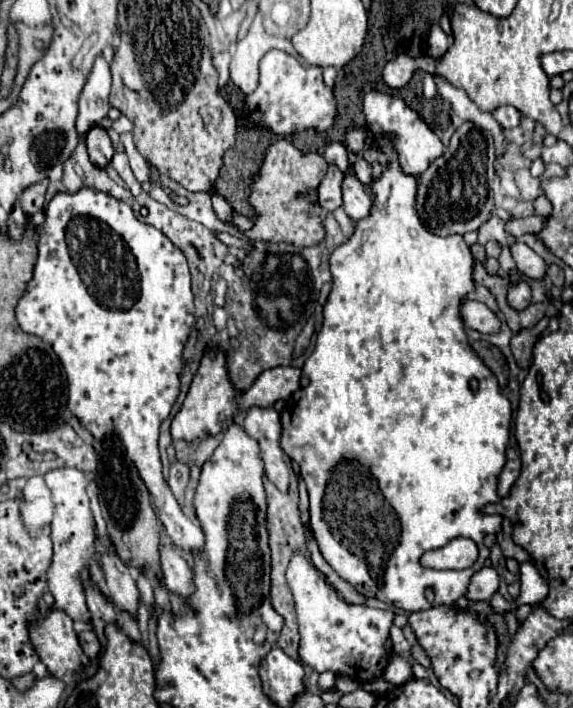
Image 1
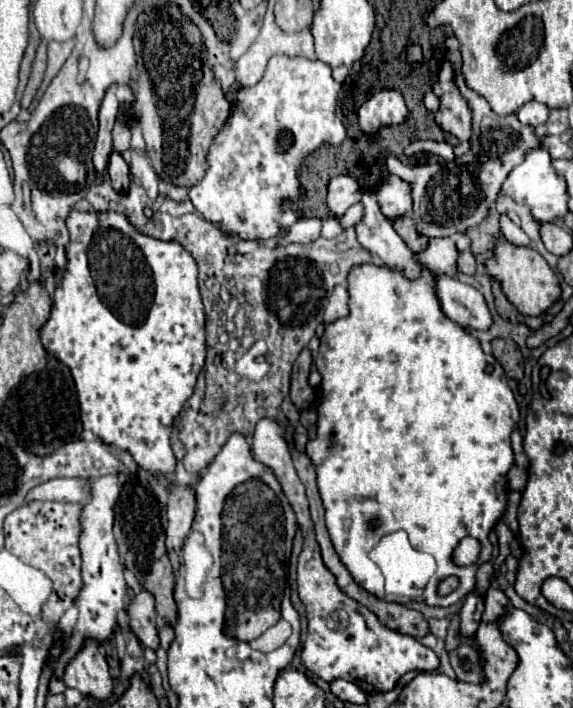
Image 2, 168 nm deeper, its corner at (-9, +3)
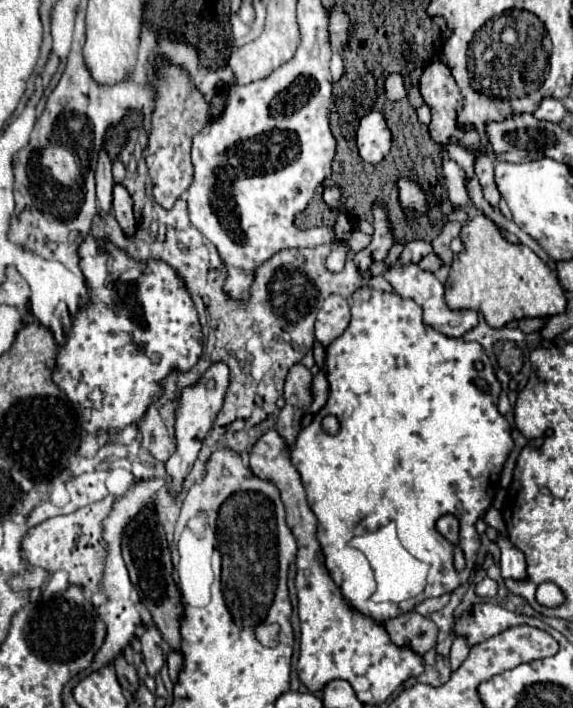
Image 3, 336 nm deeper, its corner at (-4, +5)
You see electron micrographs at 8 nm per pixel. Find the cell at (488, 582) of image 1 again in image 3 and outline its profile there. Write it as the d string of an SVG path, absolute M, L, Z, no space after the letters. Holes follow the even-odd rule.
M457 637L453 641L453 647L451 647L451 655L449 655L449 665L451 665L451 671L457 671L459 665L465 661L465 657L469 655L469 645L463 637Z

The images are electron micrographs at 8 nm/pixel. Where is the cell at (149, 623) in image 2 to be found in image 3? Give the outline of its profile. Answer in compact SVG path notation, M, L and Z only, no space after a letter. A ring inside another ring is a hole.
M145 627L145 633L141 637L141 645L143 645L143 661L145 661L151 677L155 677L165 663L161 641L163 641L163 637L155 627Z

